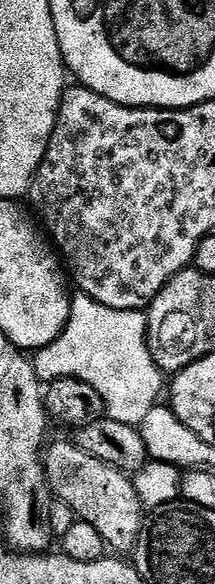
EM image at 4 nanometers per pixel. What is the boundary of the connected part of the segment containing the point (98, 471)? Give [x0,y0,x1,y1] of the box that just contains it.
[45,441,145,552]

